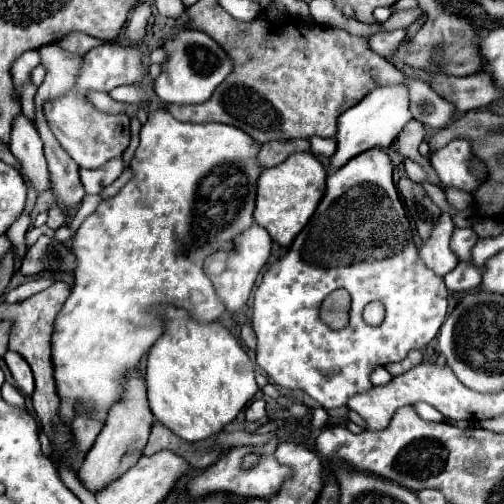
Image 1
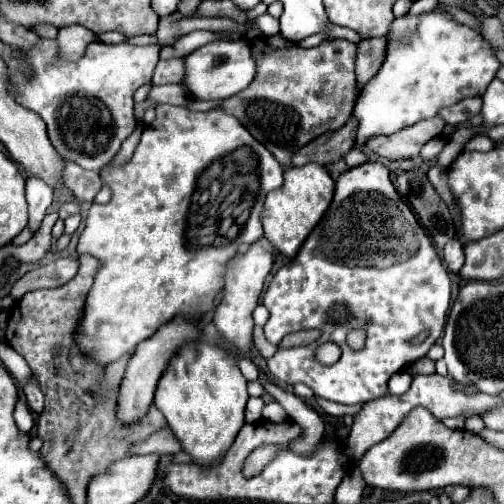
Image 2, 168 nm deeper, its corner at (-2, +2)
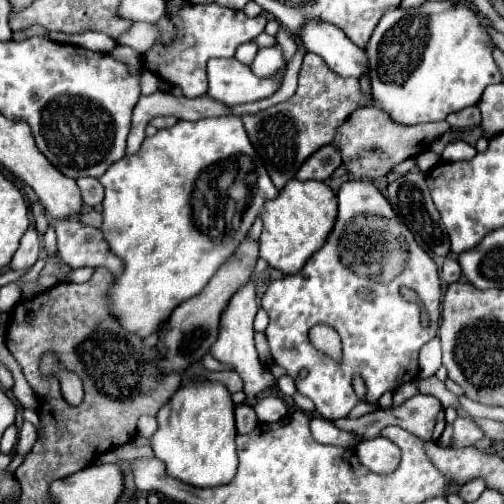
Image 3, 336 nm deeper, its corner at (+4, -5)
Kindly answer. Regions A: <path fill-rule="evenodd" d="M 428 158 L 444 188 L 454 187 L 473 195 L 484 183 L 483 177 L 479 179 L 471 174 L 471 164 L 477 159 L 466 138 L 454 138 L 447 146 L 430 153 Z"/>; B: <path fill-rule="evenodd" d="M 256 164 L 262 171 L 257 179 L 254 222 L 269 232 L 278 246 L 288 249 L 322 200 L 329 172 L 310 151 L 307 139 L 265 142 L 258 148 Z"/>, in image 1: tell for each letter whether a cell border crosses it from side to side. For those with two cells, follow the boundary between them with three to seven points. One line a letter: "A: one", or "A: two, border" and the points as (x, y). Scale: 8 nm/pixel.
A: one
B: two, border (309, 151), (296, 151), (279, 163), (262, 169)

